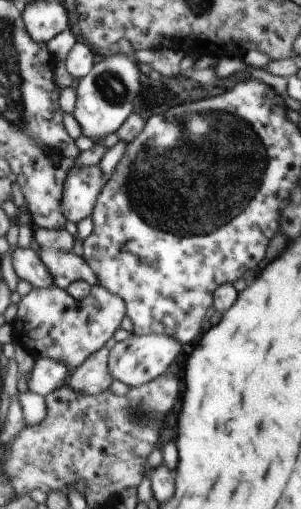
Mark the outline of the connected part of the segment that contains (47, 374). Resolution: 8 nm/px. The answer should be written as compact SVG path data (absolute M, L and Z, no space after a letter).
M38 358L26 383L29 392L46 397L63 384L68 384L69 368L63 362L51 358Z

